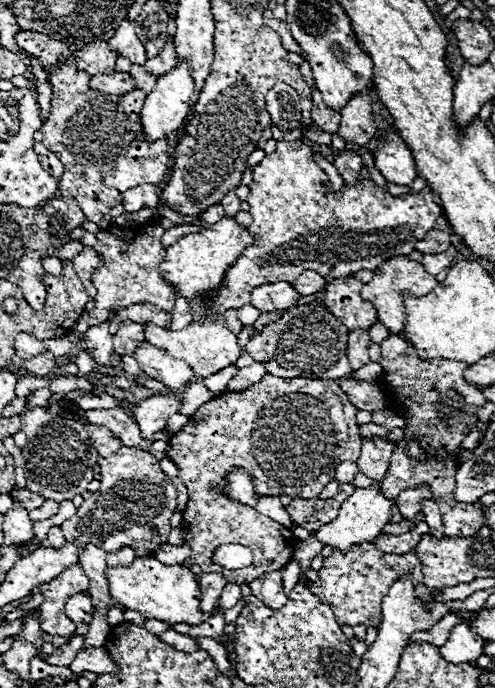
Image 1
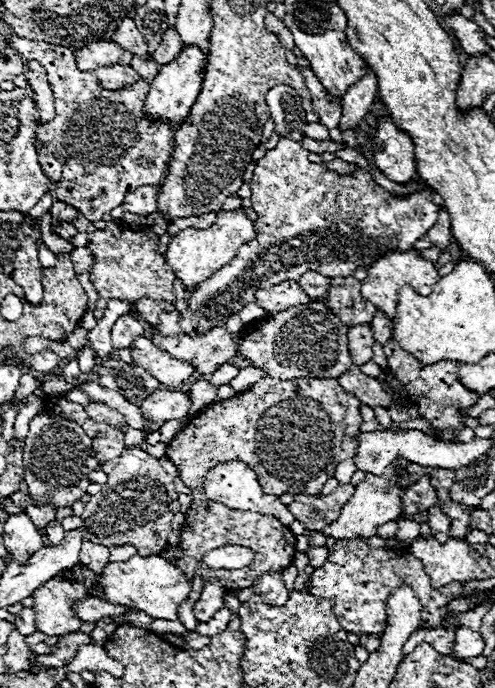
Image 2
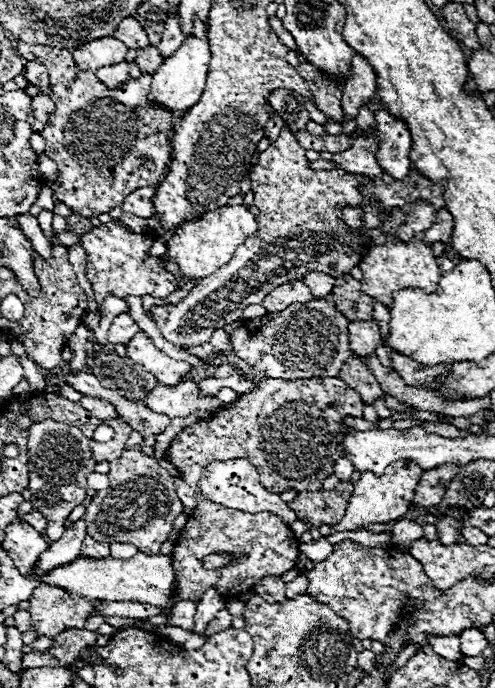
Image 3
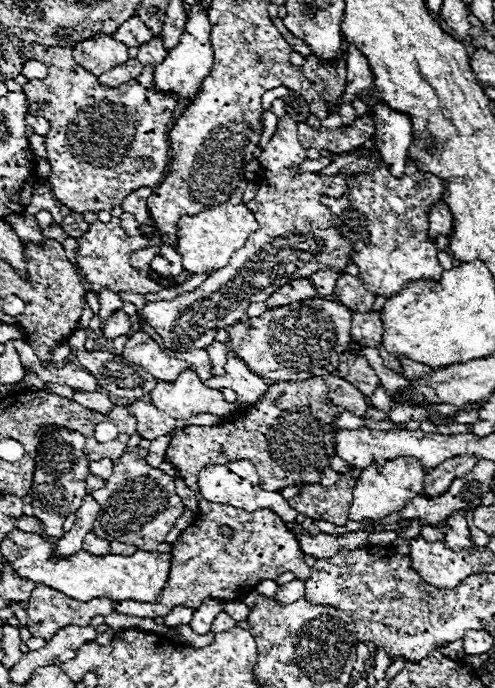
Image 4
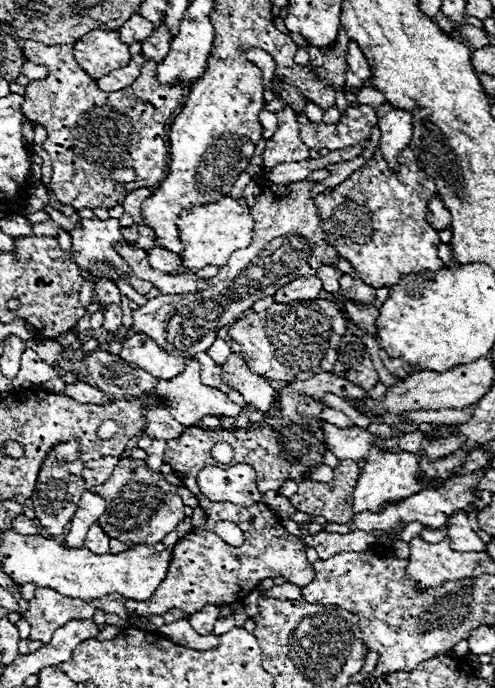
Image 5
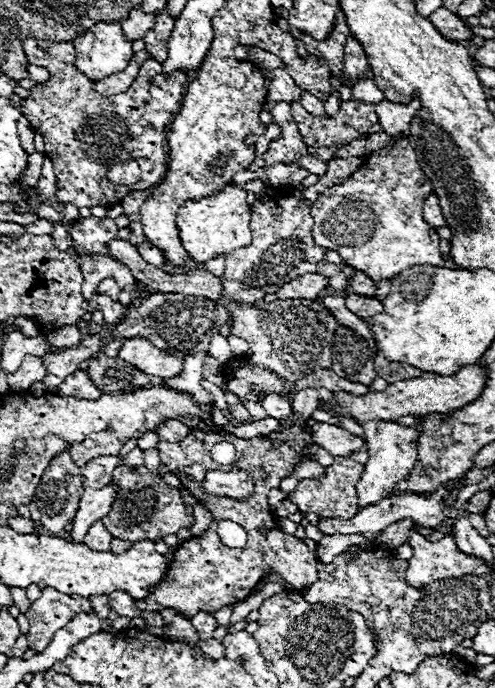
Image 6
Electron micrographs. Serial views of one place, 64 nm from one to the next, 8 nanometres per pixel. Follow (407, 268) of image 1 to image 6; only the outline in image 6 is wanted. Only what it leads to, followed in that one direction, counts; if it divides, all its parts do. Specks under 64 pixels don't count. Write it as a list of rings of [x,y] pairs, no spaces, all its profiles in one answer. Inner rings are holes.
[[[406,138],[396,142],[392,148],[384,148],[382,152],[376,150],[362,162],[362,166],[350,178],[318,194],[316,208],[312,208],[314,242],[322,248],[338,252],[346,264],[352,264],[360,272],[368,272],[368,276],[372,276],[372,280],[376,282],[394,278],[404,268],[410,268],[416,264],[442,266],[444,258],[438,248],[440,236],[422,218],[424,200],[430,192],[432,192],[432,182],[426,178],[420,164],[416,162],[416,154]]]

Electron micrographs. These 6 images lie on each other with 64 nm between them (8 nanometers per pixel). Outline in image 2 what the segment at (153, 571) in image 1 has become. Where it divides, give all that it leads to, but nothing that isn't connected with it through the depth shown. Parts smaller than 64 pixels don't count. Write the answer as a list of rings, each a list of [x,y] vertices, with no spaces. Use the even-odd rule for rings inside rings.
[[[136,554],[128,562],[108,562],[102,570],[102,576],[100,576],[100,584],[104,588],[102,592],[98,592],[94,588],[94,580],[96,580],[94,572],[90,572],[82,564],[76,564],[70,570],[62,570],[60,576],[82,582],[90,596],[104,596],[110,604],[136,606],[136,608],[144,610],[146,614],[150,614],[152,618],[164,618],[164,620],[176,620],[178,618],[178,604],[184,598],[188,598],[188,594],[190,594],[190,582],[186,580],[186,576],[180,570],[176,570],[176,566],[168,560],[164,560],[162,556]]]

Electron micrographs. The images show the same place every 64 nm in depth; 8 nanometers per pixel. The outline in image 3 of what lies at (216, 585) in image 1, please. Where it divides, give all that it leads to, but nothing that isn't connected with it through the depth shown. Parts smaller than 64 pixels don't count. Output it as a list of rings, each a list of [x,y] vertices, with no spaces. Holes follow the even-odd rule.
[[[208,590],[198,608],[196,608],[196,616],[194,616],[194,632],[196,634],[204,634],[206,626],[214,620],[214,616],[226,606],[226,598],[220,596],[216,590]]]

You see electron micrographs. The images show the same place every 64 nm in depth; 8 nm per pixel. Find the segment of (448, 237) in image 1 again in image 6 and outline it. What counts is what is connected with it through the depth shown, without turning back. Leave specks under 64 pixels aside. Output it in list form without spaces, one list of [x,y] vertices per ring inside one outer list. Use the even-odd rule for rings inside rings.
[[[428,194],[426,202],[424,202],[424,212],[422,212],[424,220],[428,220],[428,224],[432,228],[440,228],[440,226],[446,226],[446,220],[440,212],[440,204],[438,204],[438,198],[434,194]]]

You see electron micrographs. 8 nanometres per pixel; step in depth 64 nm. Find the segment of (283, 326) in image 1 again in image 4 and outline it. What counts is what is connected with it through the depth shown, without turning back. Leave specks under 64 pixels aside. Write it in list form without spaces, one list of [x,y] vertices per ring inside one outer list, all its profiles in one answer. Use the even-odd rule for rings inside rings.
[[[312,298],[266,310],[258,318],[244,318],[230,328],[234,352],[246,362],[248,370],[270,382],[300,382],[312,376],[334,374],[344,348],[352,342],[348,308],[328,298]]]

